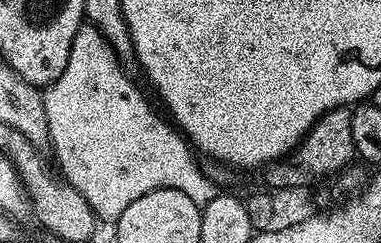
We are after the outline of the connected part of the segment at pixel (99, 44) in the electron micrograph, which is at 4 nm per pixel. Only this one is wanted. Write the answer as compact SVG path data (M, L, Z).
M84 23L77 35L73 35L65 71L61 71L59 78L46 86L43 93L45 119L49 123L47 139L49 149L55 152L54 164L58 172L68 185L77 190L81 199L89 203L100 222L118 221L134 201L141 199L141 195L149 195L149 191L158 189L176 189L181 191L181 195L189 195L193 203L201 207L208 205L219 196L220 186L209 180L204 168L195 162L196 154L187 139L147 102L146 95L135 86L134 79L123 70L123 65L124 62L115 54L115 48L96 25Z

